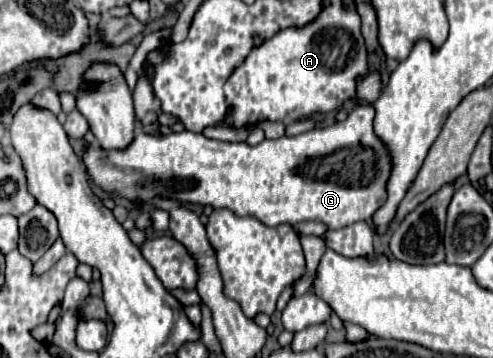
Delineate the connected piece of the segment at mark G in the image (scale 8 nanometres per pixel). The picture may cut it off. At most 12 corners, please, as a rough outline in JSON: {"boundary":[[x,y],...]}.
{"boundary":[[375,107],[295,137],[87,145],[113,199],[341,229],[387,201]]}

